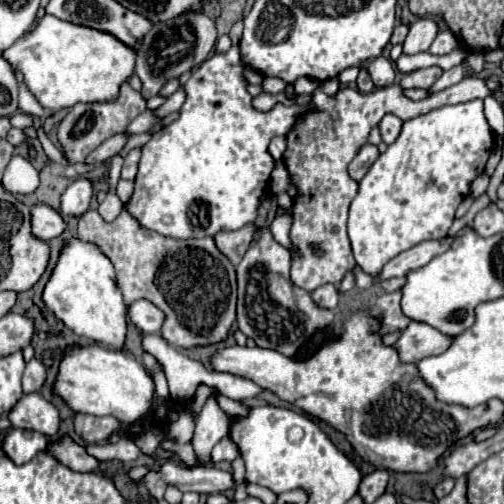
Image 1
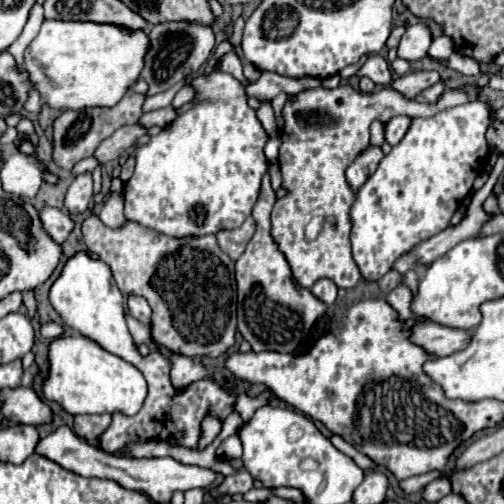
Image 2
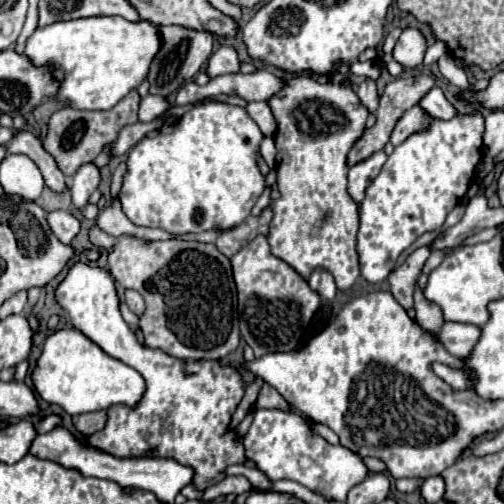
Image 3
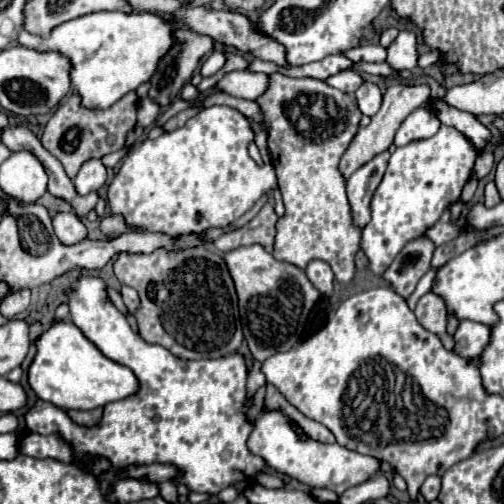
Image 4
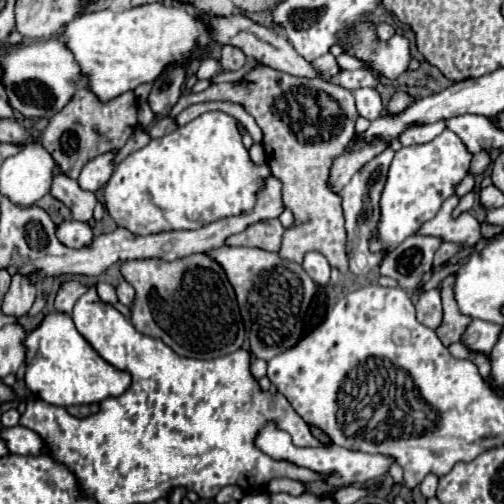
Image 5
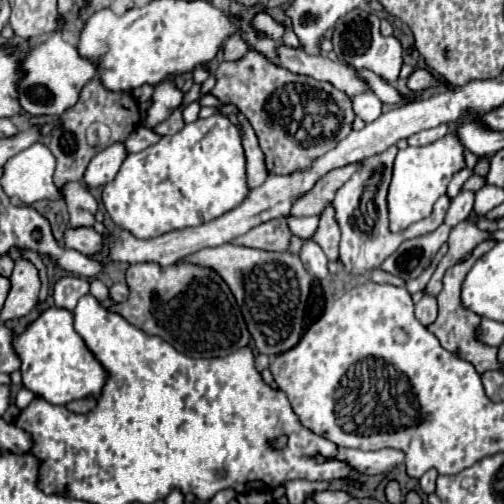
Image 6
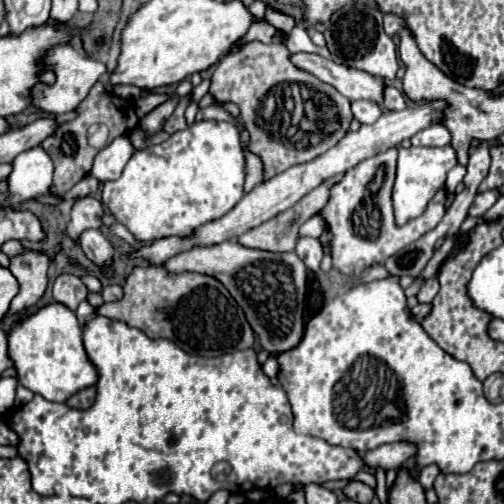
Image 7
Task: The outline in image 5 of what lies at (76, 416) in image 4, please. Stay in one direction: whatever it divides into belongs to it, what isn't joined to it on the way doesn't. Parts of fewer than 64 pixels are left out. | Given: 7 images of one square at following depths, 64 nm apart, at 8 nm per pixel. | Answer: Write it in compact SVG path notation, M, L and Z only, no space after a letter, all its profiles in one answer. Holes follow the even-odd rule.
M82 404L82 406L68 406L66 408L72 416L78 416L78 418L86 418L90 414L96 414L98 412L98 404Z

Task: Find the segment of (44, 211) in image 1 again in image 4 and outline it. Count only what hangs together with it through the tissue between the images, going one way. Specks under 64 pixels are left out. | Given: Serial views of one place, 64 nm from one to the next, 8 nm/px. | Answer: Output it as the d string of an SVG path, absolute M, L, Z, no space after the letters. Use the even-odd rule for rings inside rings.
M56 214L52 218L52 224L54 224L54 232L58 236L58 240L62 244L78 244L82 242L86 236L88 236L88 230L86 226L82 224L82 220L76 216L76 214Z

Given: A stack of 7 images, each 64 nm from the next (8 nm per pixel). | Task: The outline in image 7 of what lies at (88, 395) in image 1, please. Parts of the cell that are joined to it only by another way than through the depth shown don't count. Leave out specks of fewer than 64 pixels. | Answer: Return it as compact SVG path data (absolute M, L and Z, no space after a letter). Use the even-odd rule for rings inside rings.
M58 302L12 324L8 332L8 356L14 362L20 384L50 402L66 402L68 396L98 380L96 368L84 352L82 328L76 314Z

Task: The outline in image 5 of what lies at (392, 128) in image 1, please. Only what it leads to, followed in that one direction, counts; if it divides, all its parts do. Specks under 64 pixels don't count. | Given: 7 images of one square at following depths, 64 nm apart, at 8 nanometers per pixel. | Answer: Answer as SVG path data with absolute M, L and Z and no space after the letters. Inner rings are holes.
M444 120L436 122L436 124L428 124L428 126L412 126L408 128L402 136L400 142L404 146L414 146L414 144L426 144L428 140L434 140L436 136L440 136L440 132L444 132L446 124Z

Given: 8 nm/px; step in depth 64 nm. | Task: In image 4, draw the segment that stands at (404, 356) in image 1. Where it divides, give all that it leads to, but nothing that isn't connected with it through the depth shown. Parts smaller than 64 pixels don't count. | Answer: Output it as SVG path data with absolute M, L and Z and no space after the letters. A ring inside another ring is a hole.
M462 320L454 340L456 340L456 354L462 358L474 358L484 350L484 344L488 344L492 336L492 328L486 324L476 324L472 320Z

